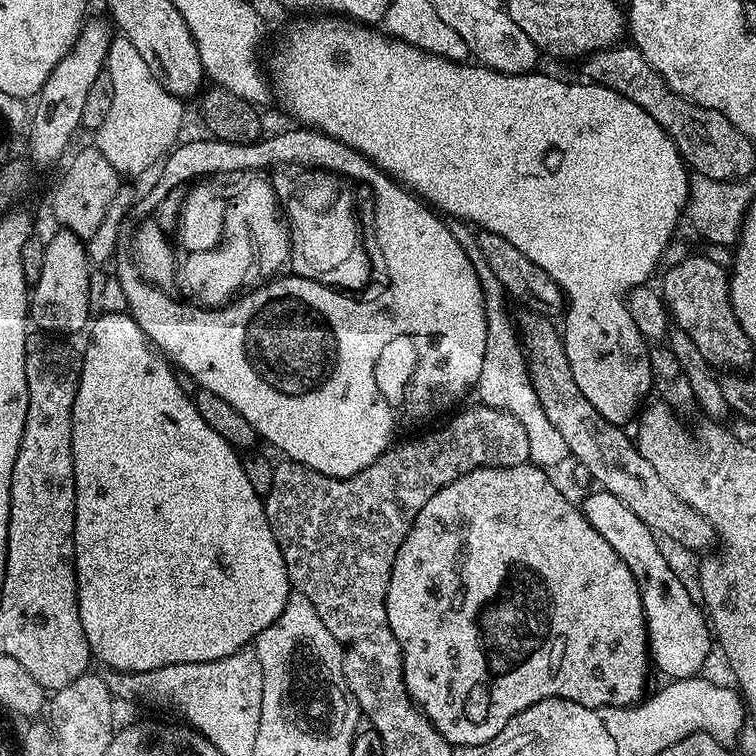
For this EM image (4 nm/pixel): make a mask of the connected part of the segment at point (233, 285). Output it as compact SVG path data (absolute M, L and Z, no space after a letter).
M256 174L245 180L248 181L233 194L232 200L230 196L224 210L226 242L221 243L220 247L212 249L211 252L193 252L187 257L188 261L185 264L183 261L182 264L182 284L185 284L192 292L204 292L207 288L212 291L204 292L200 296L199 303L205 308L222 308L229 303L233 294L239 293L241 290L259 288L262 282L283 273L280 271L286 268L290 260L288 221L280 213L282 205L273 191L271 179Z

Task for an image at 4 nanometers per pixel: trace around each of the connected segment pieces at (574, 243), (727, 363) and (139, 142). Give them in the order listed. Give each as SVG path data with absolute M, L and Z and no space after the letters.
M316 14L311 18L296 19L300 20L294 21L284 32L288 41L281 46L280 52L272 56L270 84L274 89L275 99L277 96L284 103L285 110L296 119L293 121L297 125L322 131L330 138L341 140L346 146L377 164L387 176L403 184L437 213L445 217L457 216L460 220L469 220L470 223L477 224L477 229L501 235L546 274L550 274L550 278L564 292L566 311L562 316L562 335L566 358L570 362L570 370L574 370L574 382L578 382L578 390L582 390L582 394L590 401L590 406L594 406L594 410L598 410L602 418L612 424L627 425L627 420L641 411L640 399L647 392L653 391L653 383L650 345L634 324L634 318L628 312L626 297L630 290L651 281L648 279L655 274L656 263L663 258L664 251L680 224L680 216L682 220L688 207L690 169L680 157L680 151L674 146L666 130L662 130L662 126L658 126L658 122L654 122L654 118L650 118L650 114L646 114L642 106L634 106L630 98L622 98L622 94L601 84L578 84L572 80L564 84L557 80L540 80L540 76L528 76L528 80L524 80L522 77L496 72L476 62L447 60L418 50L375 27L357 24L335 14Z
M688 256L680 260L664 276L662 295L675 327L690 334L690 342L716 370L744 370L752 360L754 345L746 338L746 330L734 318L728 285L729 269L708 256Z
M115 35L108 48L106 56L106 78L110 82L110 106L108 115L99 124L94 136L93 145L112 166L117 175L128 178L138 178L145 175L150 166L157 164L175 147L179 141L179 134L184 120L185 104L179 97L170 94L157 80L157 76L150 70L142 59L142 54L131 45L125 36Z

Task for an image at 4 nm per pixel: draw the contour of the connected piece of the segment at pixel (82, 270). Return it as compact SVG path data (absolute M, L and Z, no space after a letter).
M56 230L52 237L47 237L42 254L42 274L38 274L38 282L31 285L28 302L31 323L35 327L37 324L41 333L83 333L89 327L88 309L93 307L90 300L91 272L88 250L80 237L67 230Z

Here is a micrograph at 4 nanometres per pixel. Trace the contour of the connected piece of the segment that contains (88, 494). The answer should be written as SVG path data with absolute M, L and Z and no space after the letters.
M124 310L98 316L97 320L95 317L91 321L87 333L88 345L84 352L82 348L78 394L74 398L72 411L72 457L76 483L76 593L82 630L86 630L86 642L93 657L101 660L105 669L118 672L149 672L162 666L214 662L218 658L245 651L256 636L275 622L278 614L282 614L290 595L288 571L282 550L278 550L278 542L270 530L264 501L246 479L246 470L242 470L237 449L230 447L218 430L210 430L210 426L206 426L206 418L198 414L195 399L187 396L183 386L176 381L177 373L173 365L152 347L134 318Z

